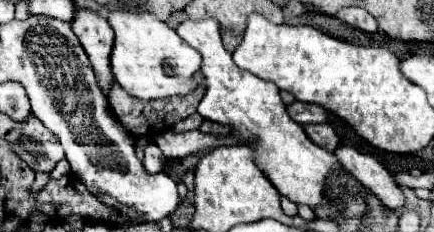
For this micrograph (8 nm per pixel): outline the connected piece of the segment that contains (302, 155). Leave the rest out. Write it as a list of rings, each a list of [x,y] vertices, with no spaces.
[[[213,17],[201,21],[183,21],[179,23],[177,33],[203,55],[201,73],[205,83],[205,97],[199,105],[201,117],[231,125],[233,135],[247,143],[255,139],[255,143],[251,143],[255,149],[255,161],[281,195],[289,197],[293,203],[305,203],[309,207],[325,203],[325,177],[331,171],[341,171],[341,165],[333,153],[313,145],[303,127],[289,117],[287,107],[279,97],[279,87],[273,81],[265,81],[235,65],[231,53],[223,47],[219,23]]]

